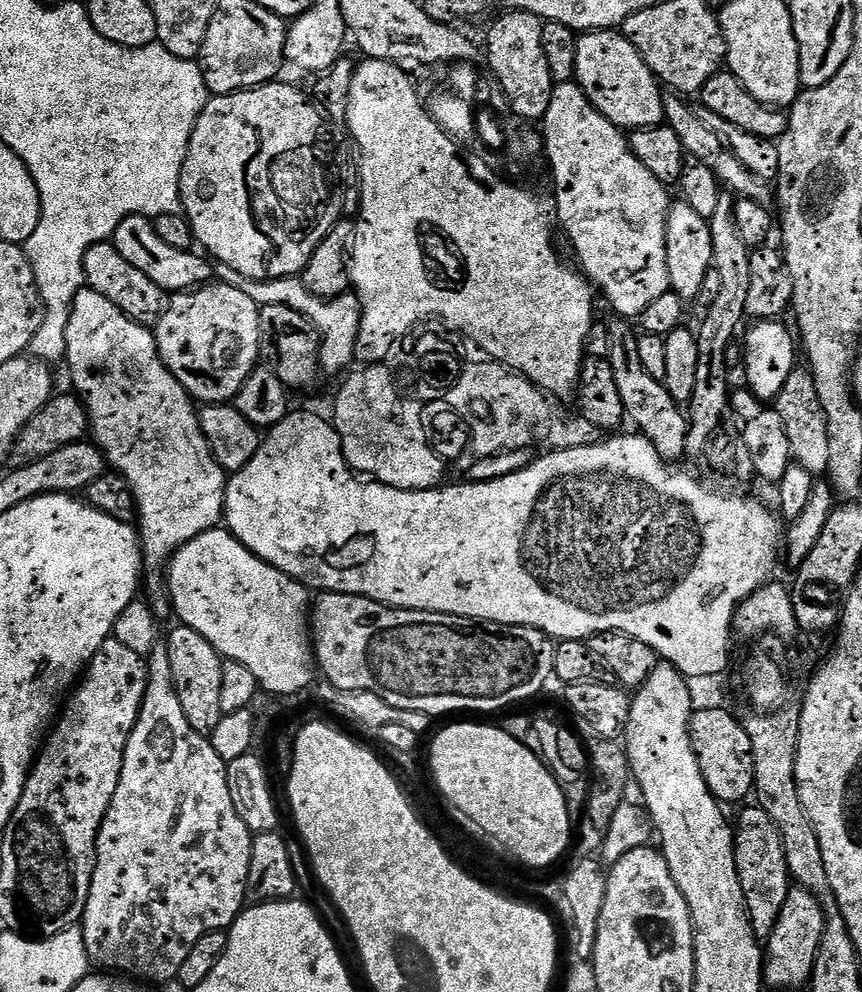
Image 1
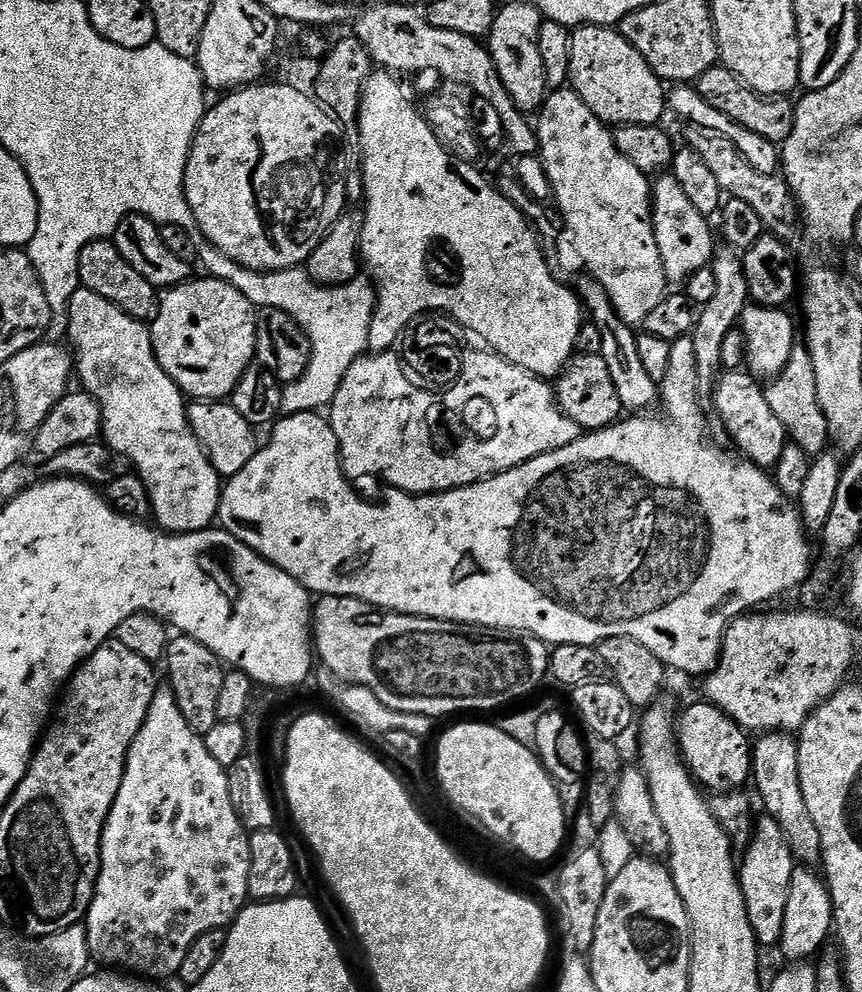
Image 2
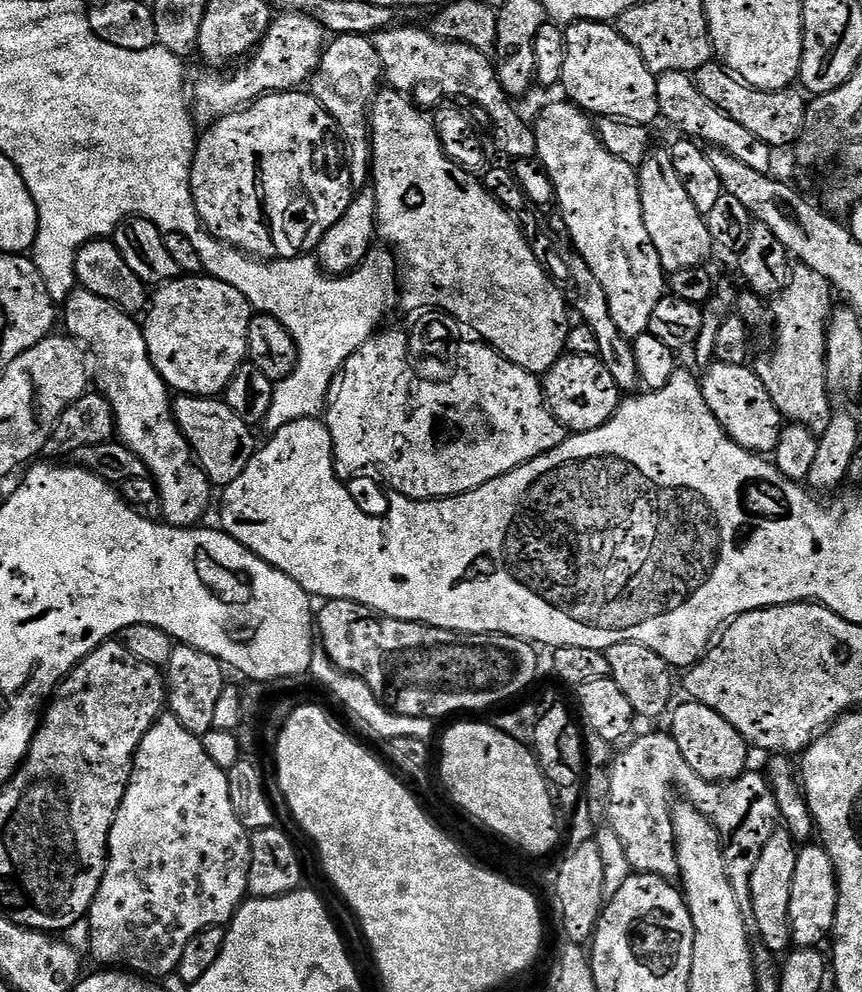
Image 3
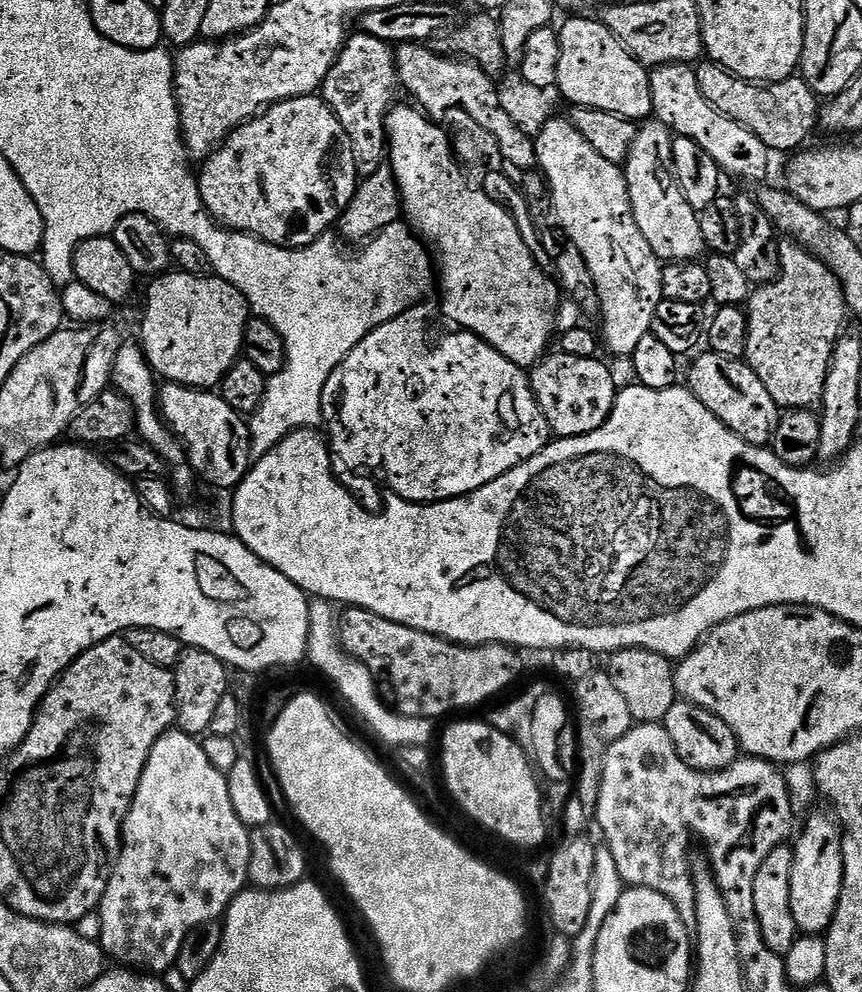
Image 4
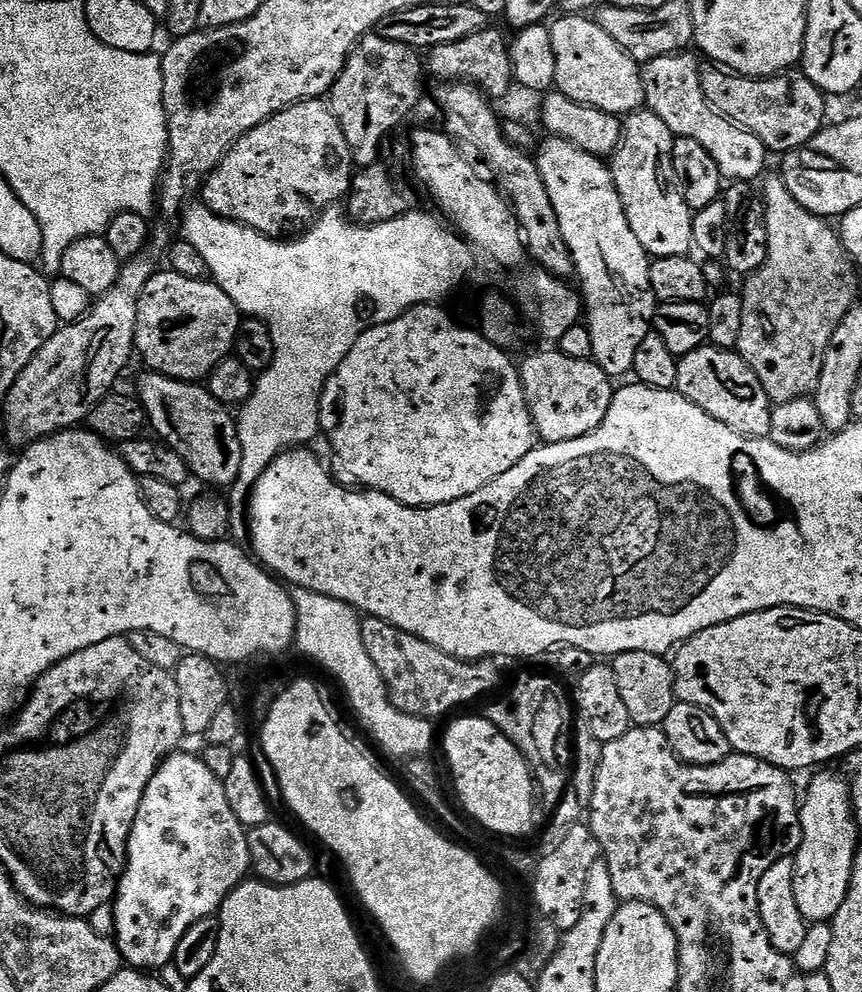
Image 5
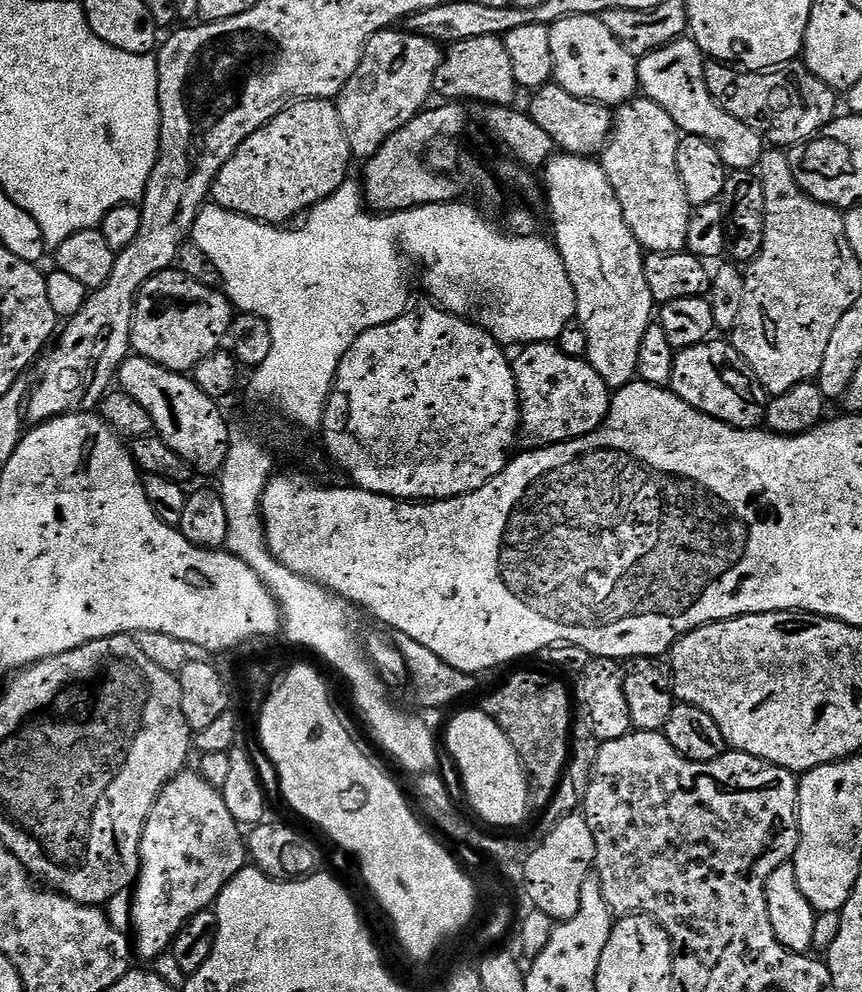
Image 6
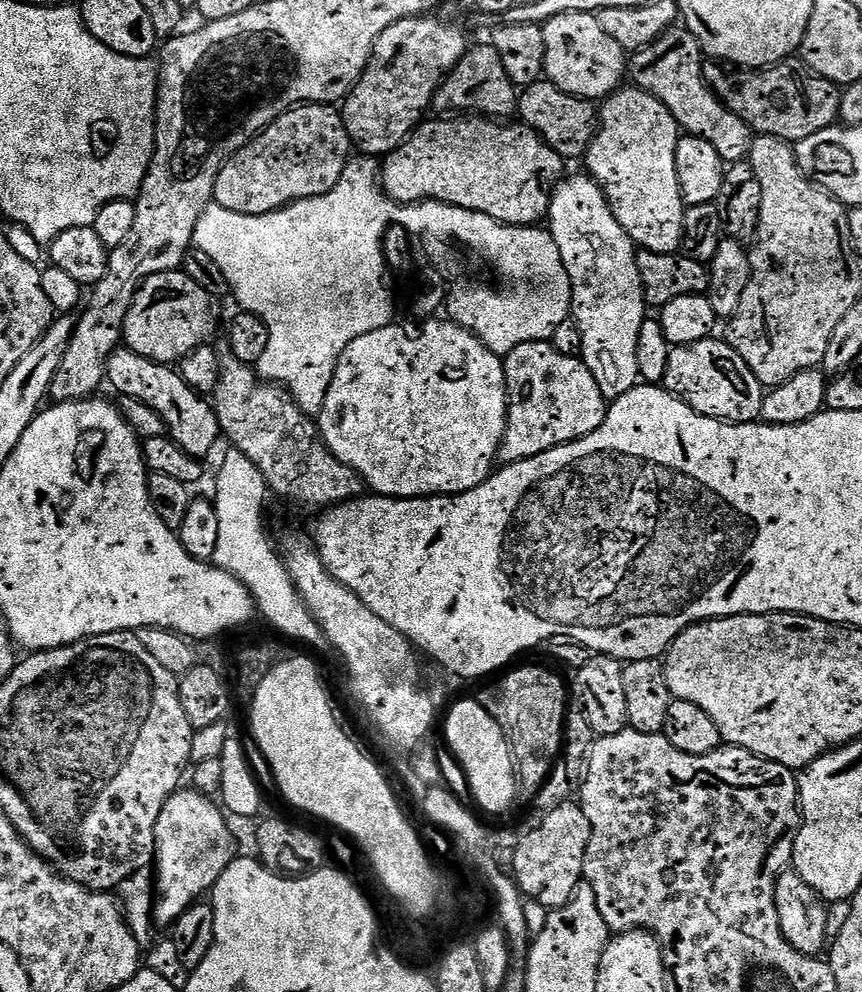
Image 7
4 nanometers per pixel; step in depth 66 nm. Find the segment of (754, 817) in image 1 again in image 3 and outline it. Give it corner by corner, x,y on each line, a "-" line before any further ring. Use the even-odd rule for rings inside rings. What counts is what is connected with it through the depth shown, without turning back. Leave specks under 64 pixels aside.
777,830
766,842
766,846
762,846
758,862
754,862
754,874
750,878
750,920
754,925
755,935
757,932
764,943
763,951
768,954
784,954
793,947
790,930
790,886
794,886
797,851
798,844
792,835
787,830

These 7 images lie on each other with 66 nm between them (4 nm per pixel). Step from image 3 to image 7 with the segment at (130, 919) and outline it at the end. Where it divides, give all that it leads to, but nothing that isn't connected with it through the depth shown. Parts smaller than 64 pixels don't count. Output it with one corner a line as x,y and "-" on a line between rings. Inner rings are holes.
177,790
158,814
154,837
155,904
152,915
157,925
171,926
187,908
207,897
222,878
226,866
237,859
237,846
215,799
195,790

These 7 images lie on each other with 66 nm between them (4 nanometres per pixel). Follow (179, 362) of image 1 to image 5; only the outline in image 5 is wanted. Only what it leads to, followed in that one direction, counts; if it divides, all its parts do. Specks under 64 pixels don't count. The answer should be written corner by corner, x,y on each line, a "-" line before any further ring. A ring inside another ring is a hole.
160,270
146,282
138,302
135,351
153,372
175,380
200,382
216,369
218,362
233,355
241,319
239,306
219,284

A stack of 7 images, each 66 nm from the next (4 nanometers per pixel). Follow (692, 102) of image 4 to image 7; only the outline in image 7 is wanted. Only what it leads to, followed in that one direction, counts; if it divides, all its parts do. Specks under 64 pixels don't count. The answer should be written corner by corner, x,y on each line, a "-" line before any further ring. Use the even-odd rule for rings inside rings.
673,26
641,52
631,53
630,80
635,87
658,98
658,102
662,102
666,110
670,110
676,123
687,135
710,142
710,146
718,150
725,162
739,164
747,161
754,139
752,128
746,126
746,122
742,122
738,114
731,112
709,88
708,81
704,78
705,67
700,43
694,38
694,34
683,26

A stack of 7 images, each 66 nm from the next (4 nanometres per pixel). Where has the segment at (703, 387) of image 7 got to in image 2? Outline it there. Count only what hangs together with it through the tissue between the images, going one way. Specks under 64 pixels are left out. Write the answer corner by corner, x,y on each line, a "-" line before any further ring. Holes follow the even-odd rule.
744,370
725,371
716,382
715,400
716,412
725,430
740,447
739,455
765,470
775,469
778,458
782,458
782,450
790,441
782,421
774,415
774,410
770,410
770,402
766,402
761,381

